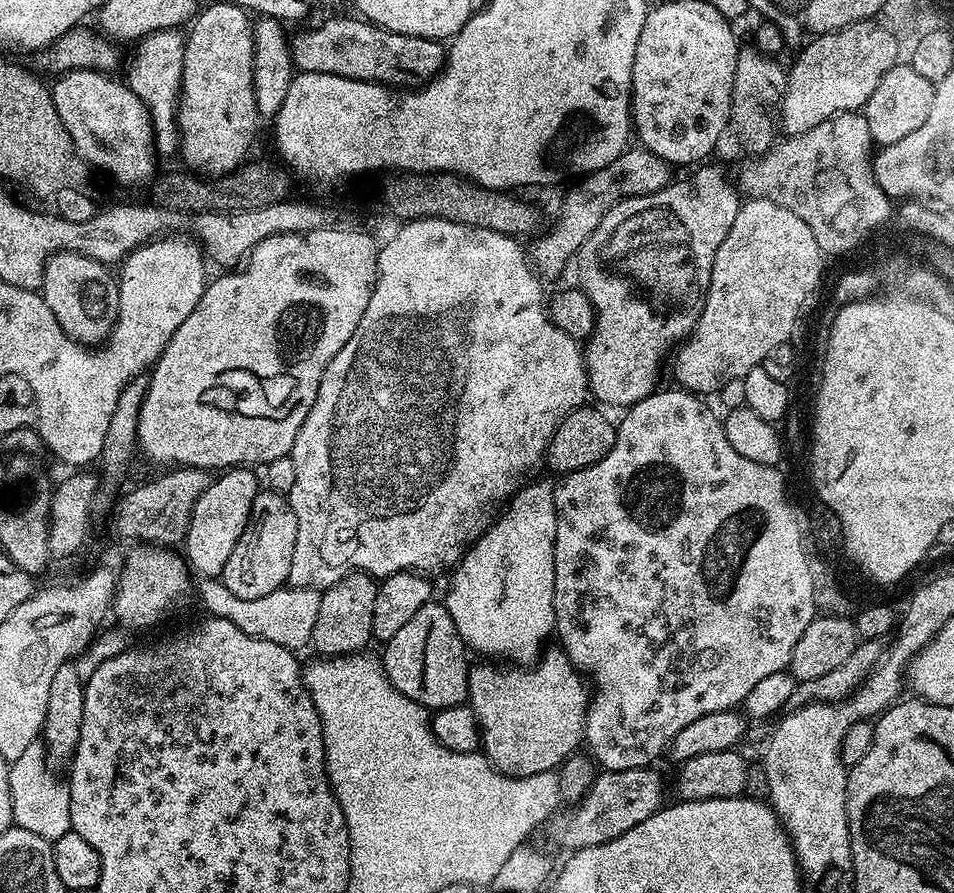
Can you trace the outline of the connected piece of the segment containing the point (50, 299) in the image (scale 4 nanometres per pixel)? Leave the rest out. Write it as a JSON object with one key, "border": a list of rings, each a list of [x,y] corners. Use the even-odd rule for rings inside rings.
{"border":[[[56,252],[46,262],[42,285],[46,306],[50,306],[54,318],[58,318],[58,326],[62,326],[68,337],[77,340],[79,344],[99,346],[112,335],[112,327],[116,325],[116,318],[120,315],[120,290],[117,277],[108,272],[111,271],[100,261],[77,252]]]}

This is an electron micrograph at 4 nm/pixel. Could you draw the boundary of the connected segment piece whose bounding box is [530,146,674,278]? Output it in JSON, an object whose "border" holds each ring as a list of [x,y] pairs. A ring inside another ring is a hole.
{"border":[[[632,146],[625,150],[614,162],[602,166],[602,170],[594,170],[589,176],[577,179],[572,193],[560,204],[560,213],[548,233],[539,237],[533,248],[530,248],[530,260],[541,277],[556,276],[564,267],[573,263],[580,248],[598,230],[598,222],[619,200],[625,196],[645,196],[671,184],[674,179],[673,165],[667,164],[658,154],[654,154],[643,146]]]}

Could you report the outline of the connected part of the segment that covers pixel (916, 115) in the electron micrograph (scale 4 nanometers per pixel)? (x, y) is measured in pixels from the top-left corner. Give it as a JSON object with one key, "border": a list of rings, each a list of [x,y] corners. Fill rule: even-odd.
{"border":[[[898,62],[878,82],[874,94],[870,94],[867,104],[862,109],[862,115],[868,119],[872,139],[877,145],[883,146],[902,142],[908,134],[914,134],[925,124],[932,114],[936,102],[937,85],[922,77],[912,68],[911,63]]]}

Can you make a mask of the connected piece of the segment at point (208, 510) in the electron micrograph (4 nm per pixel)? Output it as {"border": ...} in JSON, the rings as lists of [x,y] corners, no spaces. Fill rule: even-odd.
{"border":[[[248,466],[221,471],[213,479],[206,494],[198,498],[188,519],[188,529],[182,541],[186,563],[195,575],[197,572],[197,577],[223,577],[226,562],[230,562],[230,554],[234,554],[234,546],[238,546],[238,538],[242,538],[242,530],[248,524],[250,506],[254,506],[254,498],[262,490],[261,481],[256,481],[256,476],[252,472],[255,471]]]}

